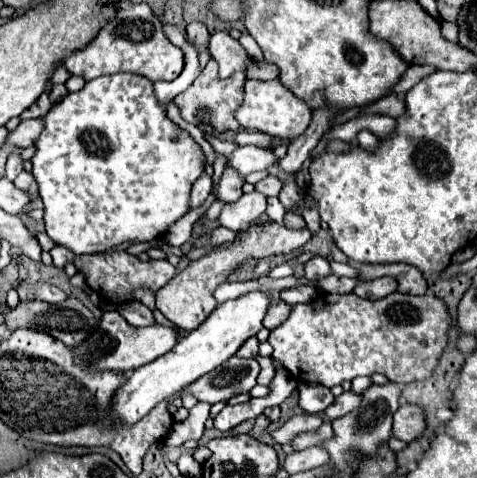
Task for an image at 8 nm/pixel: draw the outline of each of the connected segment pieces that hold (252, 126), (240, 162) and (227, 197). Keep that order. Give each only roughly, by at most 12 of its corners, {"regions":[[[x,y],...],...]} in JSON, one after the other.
{"regions":[[[278,78],[246,80],[234,118],[290,144],[310,106]],[[236,148],[230,168],[242,178],[278,162],[270,148]],[[226,168],[216,190],[216,200],[226,204],[242,196],[244,180]]]}

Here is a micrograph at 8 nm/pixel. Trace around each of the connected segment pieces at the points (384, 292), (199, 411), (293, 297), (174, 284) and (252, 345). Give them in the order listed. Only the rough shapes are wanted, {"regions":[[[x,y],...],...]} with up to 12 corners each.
{"regions":[[[390,276],[368,280],[354,294],[368,300],[396,292],[398,282]],[[198,402],[184,422],[174,422],[164,444],[200,440],[212,404]],[[298,286],[280,292],[280,298],[290,304],[306,304],[316,298],[312,286]],[[276,222],[190,262],[156,292],[178,328],[198,328],[214,290],[246,260],[290,254],[310,232]],[[256,336],[242,346],[240,358],[256,358],[260,340]]]}

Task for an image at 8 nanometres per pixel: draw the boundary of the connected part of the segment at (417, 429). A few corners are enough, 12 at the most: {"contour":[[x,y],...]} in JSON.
{"contour":[[416,404],[394,414],[392,434],[412,442],[426,430],[426,414]]}

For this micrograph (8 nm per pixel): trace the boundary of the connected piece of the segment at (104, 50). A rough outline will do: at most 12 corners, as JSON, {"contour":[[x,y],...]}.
{"contour":[[146,4],[118,8],[64,66],[174,80],[182,50]]}

